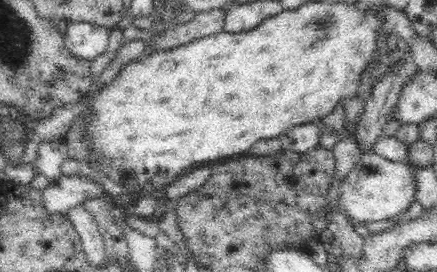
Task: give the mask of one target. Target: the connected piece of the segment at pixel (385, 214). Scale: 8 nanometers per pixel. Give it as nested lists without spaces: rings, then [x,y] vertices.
[[[372,150],[363,151],[358,164],[351,168],[347,176],[343,176],[339,184],[340,214],[346,216],[348,220],[352,218],[365,224],[393,219],[405,212],[416,197],[415,172],[416,168],[405,165],[403,161],[393,162],[375,154]]]

